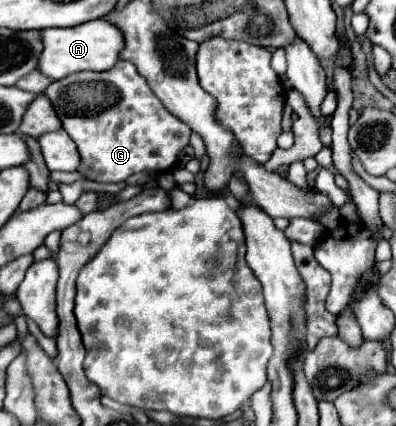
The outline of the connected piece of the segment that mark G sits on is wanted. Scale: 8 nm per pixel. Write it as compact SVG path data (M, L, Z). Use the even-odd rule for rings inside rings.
M118 60L114 68L104 72L76 72L56 80L46 88L46 96L54 104L62 128L76 142L80 154L78 172L96 182L124 182L128 176L142 170L166 172L174 166L178 152L188 144L192 132L190 126L174 118L174 114L170 114L162 102L158 102L146 80L136 72L134 64L126 60Z

